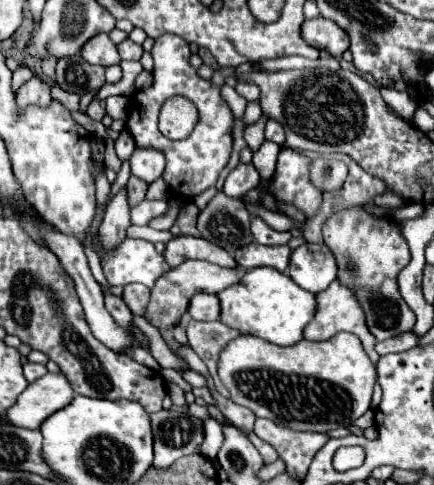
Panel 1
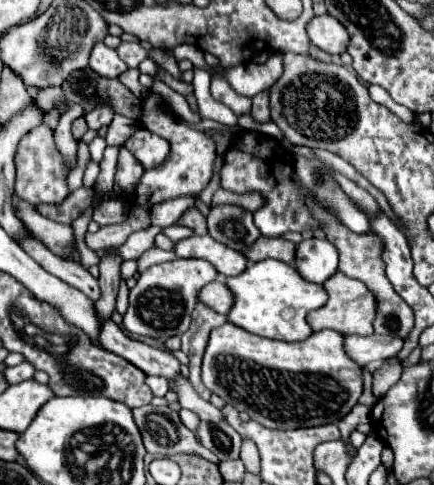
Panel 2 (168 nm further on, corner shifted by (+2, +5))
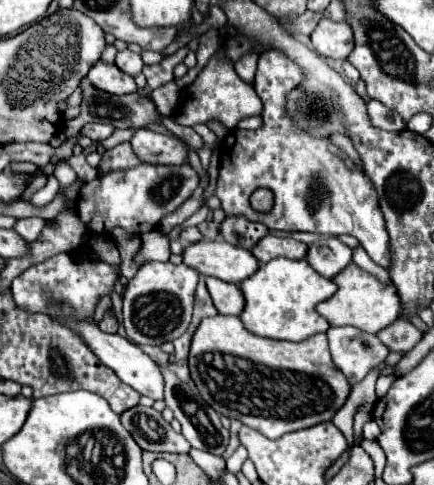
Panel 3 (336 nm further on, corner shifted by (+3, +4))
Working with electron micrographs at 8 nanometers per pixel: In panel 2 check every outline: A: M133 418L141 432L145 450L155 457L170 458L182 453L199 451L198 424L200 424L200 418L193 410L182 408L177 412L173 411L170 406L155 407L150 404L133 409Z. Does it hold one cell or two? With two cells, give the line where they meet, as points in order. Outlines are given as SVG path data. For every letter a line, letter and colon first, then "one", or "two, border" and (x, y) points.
A: two, border (178, 412), (181, 422), (198, 441)

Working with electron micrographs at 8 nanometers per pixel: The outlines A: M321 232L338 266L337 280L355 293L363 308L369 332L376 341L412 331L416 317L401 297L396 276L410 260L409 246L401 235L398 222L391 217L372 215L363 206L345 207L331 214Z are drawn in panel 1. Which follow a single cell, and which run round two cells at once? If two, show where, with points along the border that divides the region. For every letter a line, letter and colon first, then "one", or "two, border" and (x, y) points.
A: one

